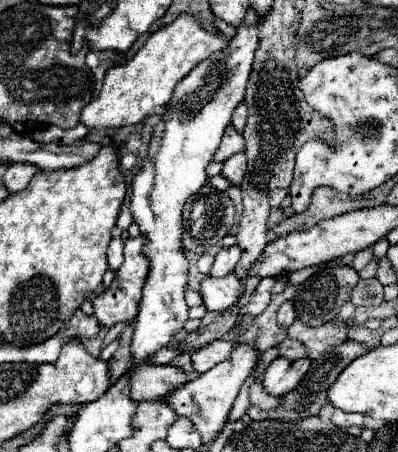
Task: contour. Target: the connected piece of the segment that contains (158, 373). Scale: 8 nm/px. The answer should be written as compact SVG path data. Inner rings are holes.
M146 364L131 368L131 392L134 401L140 399L166 399L178 387L186 385L194 375L184 373L172 365Z

